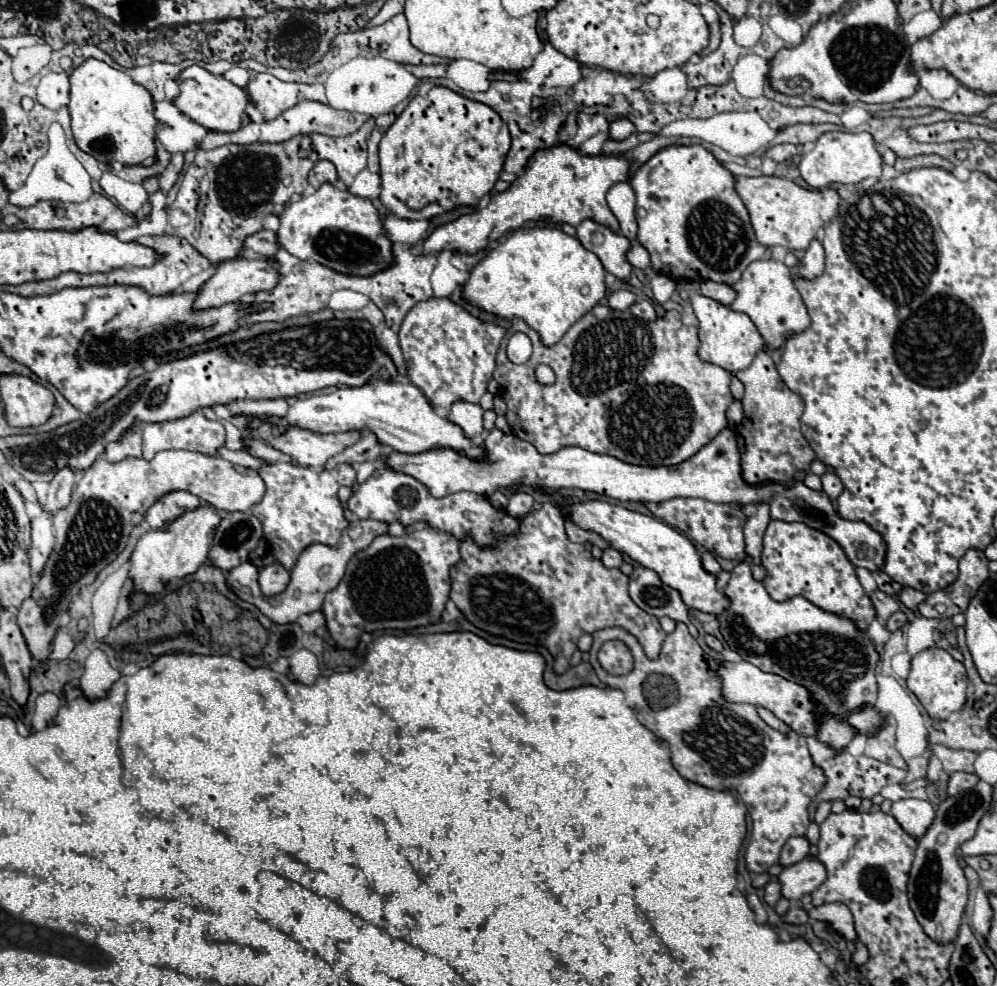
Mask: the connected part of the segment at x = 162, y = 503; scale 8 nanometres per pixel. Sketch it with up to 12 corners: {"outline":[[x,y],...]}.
{"outline":[[188,491],[162,495],[144,515],[152,529],[202,505]]}

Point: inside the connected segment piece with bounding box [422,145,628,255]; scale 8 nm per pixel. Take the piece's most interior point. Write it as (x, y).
(559, 184)

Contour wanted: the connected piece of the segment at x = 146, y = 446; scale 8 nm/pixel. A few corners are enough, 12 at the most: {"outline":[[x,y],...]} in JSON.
{"outline":[[202,411],[142,423],[142,455],[164,449],[216,455],[224,427]]}

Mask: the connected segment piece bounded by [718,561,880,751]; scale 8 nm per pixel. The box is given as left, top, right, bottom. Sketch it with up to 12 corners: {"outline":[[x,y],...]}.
{"outline":[[732,569],[720,633],[744,661],[806,685],[818,739],[876,703],[876,647],[804,597]]}

